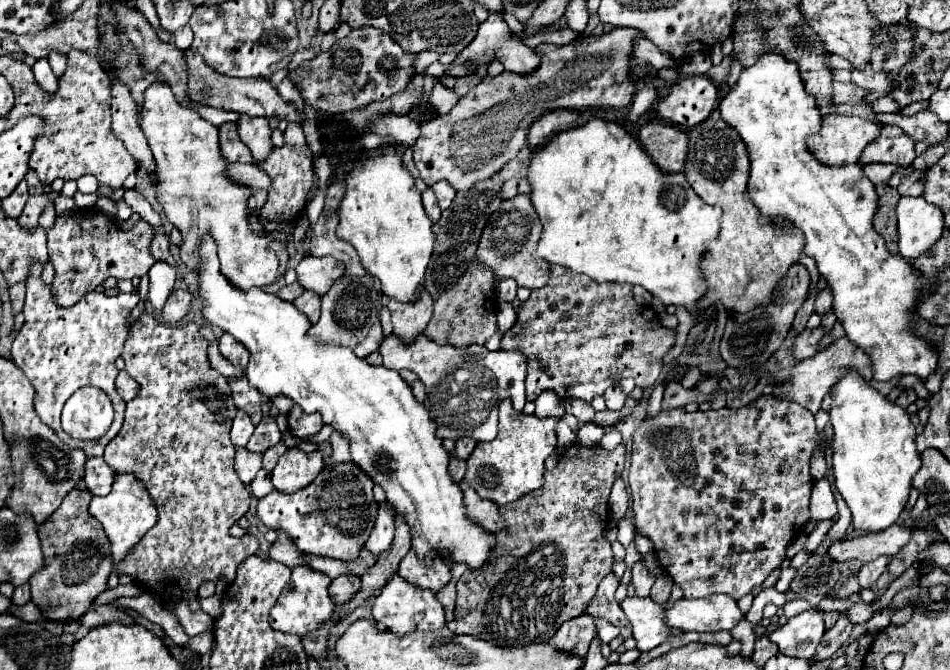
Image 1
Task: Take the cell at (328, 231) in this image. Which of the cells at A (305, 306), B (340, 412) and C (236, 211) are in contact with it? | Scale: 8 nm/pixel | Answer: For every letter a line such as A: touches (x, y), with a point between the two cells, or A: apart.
A: touches (319, 311)
B: touches (333, 343)
C: apart

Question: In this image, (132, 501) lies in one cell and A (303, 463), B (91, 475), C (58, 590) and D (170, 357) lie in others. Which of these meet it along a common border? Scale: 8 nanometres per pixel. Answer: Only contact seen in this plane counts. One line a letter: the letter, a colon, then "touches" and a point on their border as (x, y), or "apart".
A: apart
B: touches (110, 488)
C: touches (102, 529)
D: touches (152, 501)

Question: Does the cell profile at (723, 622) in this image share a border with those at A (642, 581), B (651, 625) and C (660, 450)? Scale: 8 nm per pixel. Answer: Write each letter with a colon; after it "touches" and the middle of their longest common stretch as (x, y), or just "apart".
A: apart
B: touches (665, 619)
C: touches (711, 595)

